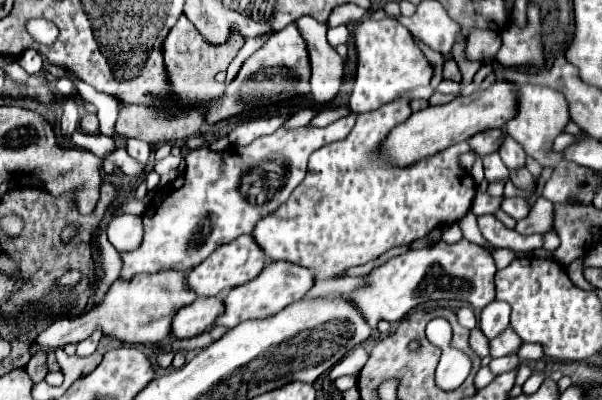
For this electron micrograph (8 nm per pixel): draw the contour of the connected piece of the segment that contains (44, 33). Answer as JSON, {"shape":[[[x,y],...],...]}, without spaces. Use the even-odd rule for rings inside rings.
{"shape":[[[32,19],[26,23],[26,29],[34,41],[42,45],[52,45],[58,39],[58,27],[48,19]]]}

